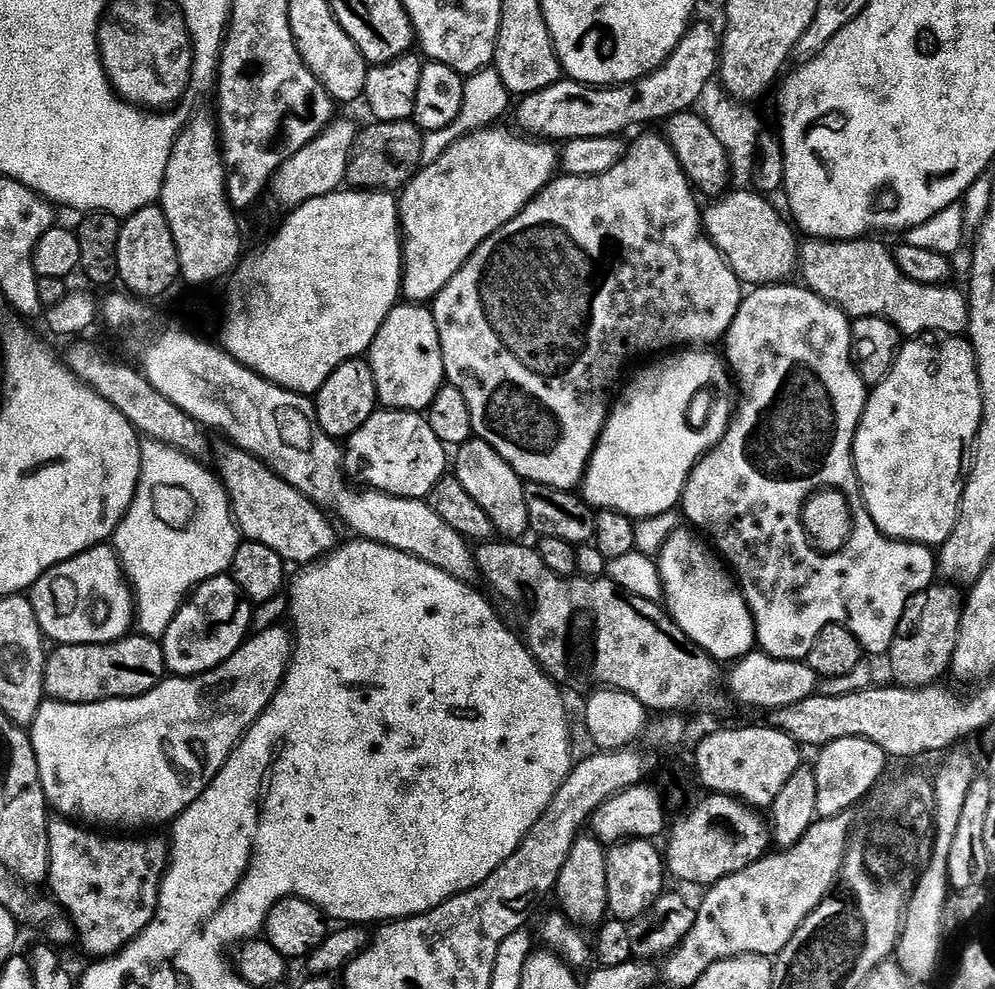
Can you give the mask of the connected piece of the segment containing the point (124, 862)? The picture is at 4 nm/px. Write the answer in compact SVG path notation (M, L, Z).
M56 818L49 823L50 862L46 884L52 887L50 892L56 903L72 917L79 943L84 943L85 950L92 958L107 958L115 956L134 937L140 936L154 918L160 897L160 881L164 879L164 870L168 867L170 848L165 841L163 844L160 840L107 840L96 832L99 831L89 830L64 818Z

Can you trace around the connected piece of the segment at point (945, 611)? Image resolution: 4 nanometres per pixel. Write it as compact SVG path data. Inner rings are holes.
M933 582L927 590L919 592L906 606L902 622L894 634L894 642L886 653L892 663L892 676L902 688L927 688L941 679L940 675L951 669L958 634L962 626L965 597L952 582Z

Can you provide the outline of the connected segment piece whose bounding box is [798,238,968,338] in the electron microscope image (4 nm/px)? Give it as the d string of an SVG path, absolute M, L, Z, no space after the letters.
M861 238L859 240L818 240L807 241L808 245L798 252L798 272L804 275L803 283L823 300L841 308L850 318L861 316L877 316L889 320L900 333L908 338L920 338L923 332L945 332L948 338L960 338L968 331L968 297L963 291L948 288L947 283L923 284L914 282L902 274L896 265L896 257L884 244L879 244L876 238Z

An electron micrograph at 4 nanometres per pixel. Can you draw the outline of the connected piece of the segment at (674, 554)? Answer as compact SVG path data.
M681 530L672 535L664 549L660 551L658 567L664 583L664 600L667 611L676 621L676 625L702 651L708 653L713 661L735 662L742 660L757 647L756 627L752 621L752 612L744 601L744 593L740 591L733 573L726 567L725 561L695 531Z

